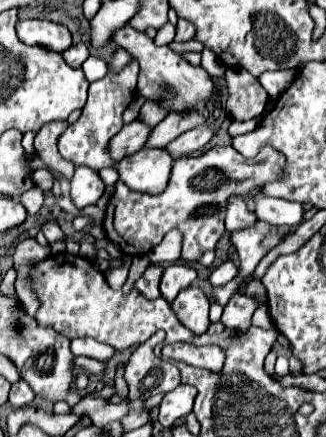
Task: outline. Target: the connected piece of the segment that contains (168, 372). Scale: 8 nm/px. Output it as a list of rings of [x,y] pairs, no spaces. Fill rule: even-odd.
[[[157,330],[147,342],[143,342],[127,360],[123,378],[129,388],[129,400],[151,398],[167,394],[181,384],[179,370],[175,364],[155,356],[155,346],[165,340],[165,332]]]

